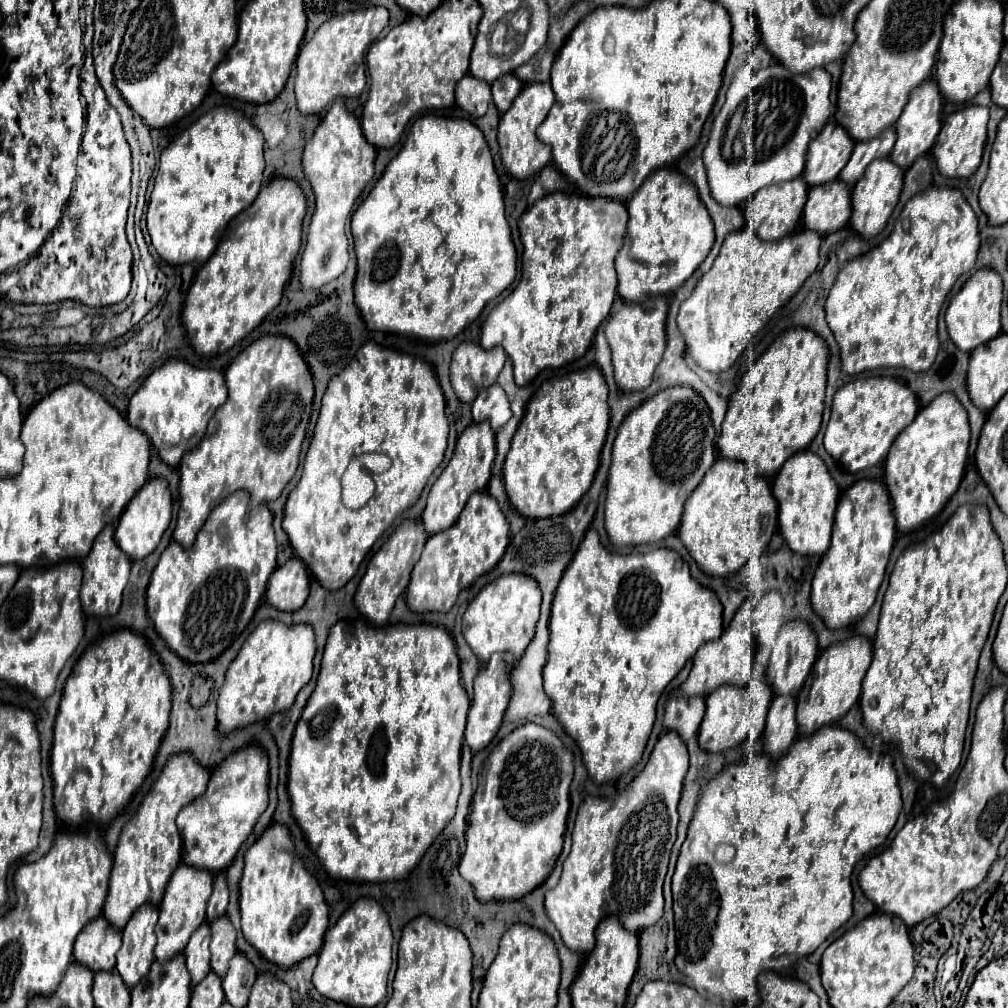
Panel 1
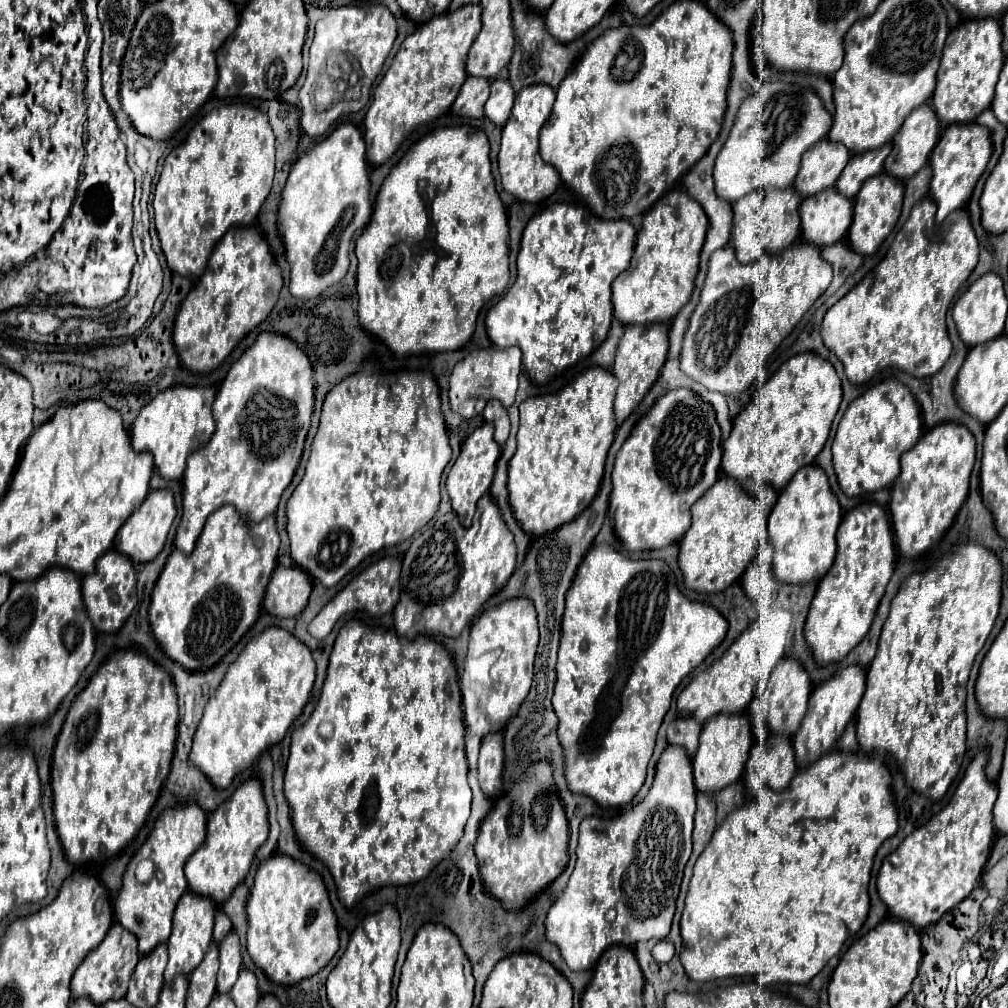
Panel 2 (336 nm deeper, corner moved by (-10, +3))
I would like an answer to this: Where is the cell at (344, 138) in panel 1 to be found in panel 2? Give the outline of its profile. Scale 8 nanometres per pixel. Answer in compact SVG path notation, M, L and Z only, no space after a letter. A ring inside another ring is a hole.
M341 123L325 141L295 161L279 203L279 233L291 265L293 297L315 299L345 277L351 239L371 219L369 191L367 149L353 123Z

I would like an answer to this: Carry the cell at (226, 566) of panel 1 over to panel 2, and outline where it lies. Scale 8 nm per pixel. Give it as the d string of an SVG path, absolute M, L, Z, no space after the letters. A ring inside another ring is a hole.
M233 507L217 509L205 523L205 529L197 541L197 547L191 555L175 549L155 583L149 607L149 621L155 639L163 647L163 651L181 667L189 671L207 671L215 667L225 653L229 653L239 639L249 631L249 627L257 621L261 601L265 595L265 587L275 569L279 551L279 533L275 525L275 515L265 517L261 523L245 523Z

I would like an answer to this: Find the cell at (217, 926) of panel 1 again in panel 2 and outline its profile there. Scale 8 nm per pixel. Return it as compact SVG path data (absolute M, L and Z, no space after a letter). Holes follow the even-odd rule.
M231 931L221 943L219 943L219 975L217 975L217 991L219 993L229 993L231 987L237 981L237 975L241 971L241 943L239 935Z

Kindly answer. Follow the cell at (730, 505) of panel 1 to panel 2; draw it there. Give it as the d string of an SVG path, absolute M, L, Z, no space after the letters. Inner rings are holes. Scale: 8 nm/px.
M721 477L717 479L717 483L713 487L709 487L709 491L697 499L697 503L691 507L691 527L685 533L685 537L679 543L679 567L685 575L685 585L693 591L701 591L701 593L717 593L727 589L731 583L735 583L747 569L747 565L753 561L753 557L757 555L759 547L765 545L767 541L767 505L763 501L759 501L757 497L749 495L745 489L741 489L741 485L729 477Z

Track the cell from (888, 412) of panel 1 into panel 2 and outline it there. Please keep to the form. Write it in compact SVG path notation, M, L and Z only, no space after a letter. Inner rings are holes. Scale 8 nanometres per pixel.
M889 377L865 391L847 407L831 447L841 489L853 497L891 485L899 475L901 455L919 441L921 431L921 411L909 387Z

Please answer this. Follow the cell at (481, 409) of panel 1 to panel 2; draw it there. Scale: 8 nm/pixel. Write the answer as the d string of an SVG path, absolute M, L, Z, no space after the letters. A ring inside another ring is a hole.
M489 399L485 411L483 411L485 421L495 423L495 439L499 445L505 445L507 437L509 437L509 415L507 409L501 405L501 401L497 399Z

